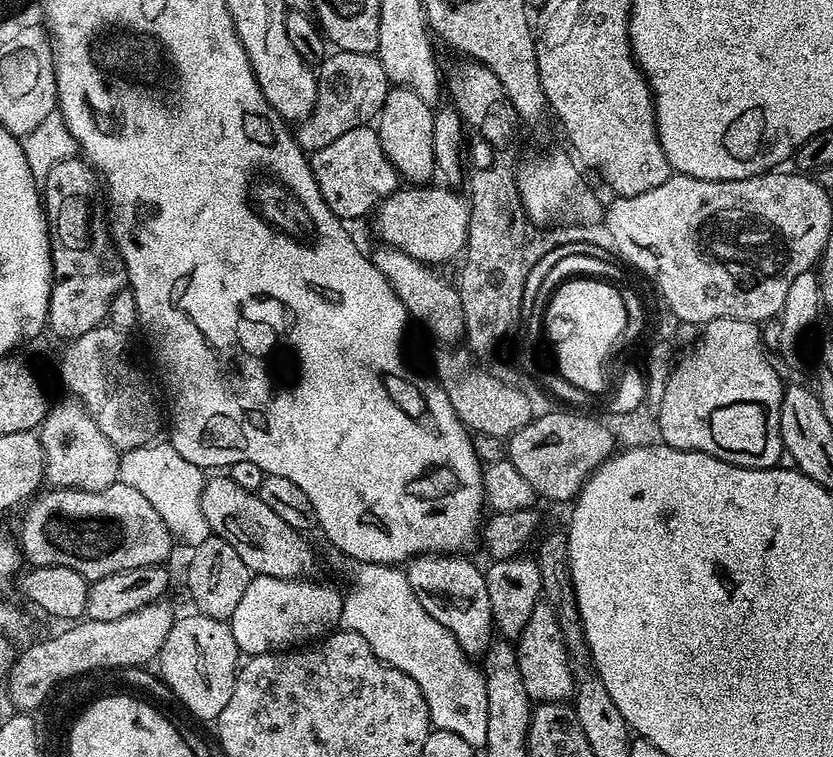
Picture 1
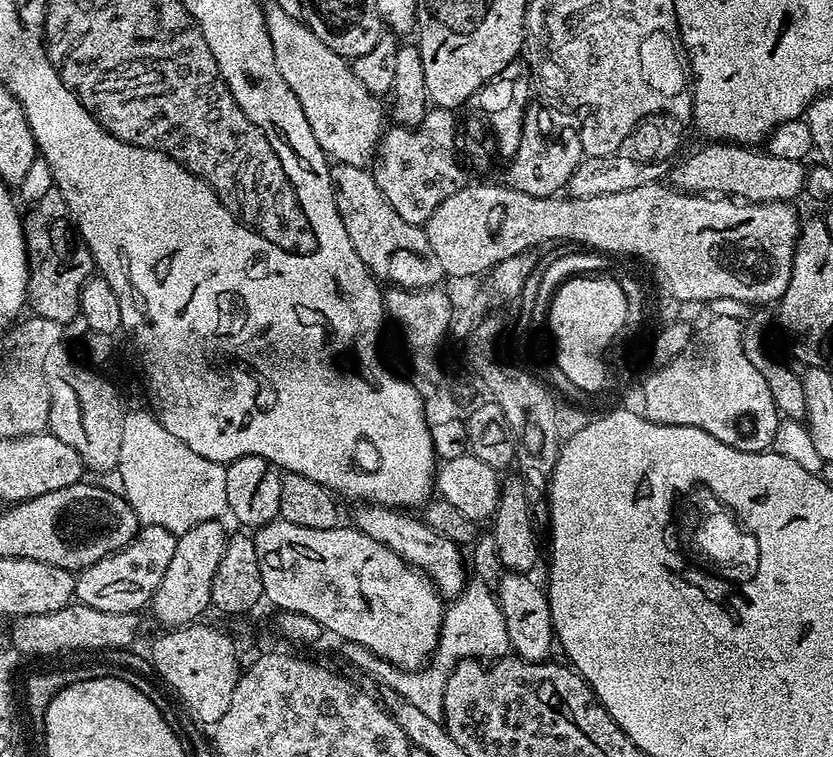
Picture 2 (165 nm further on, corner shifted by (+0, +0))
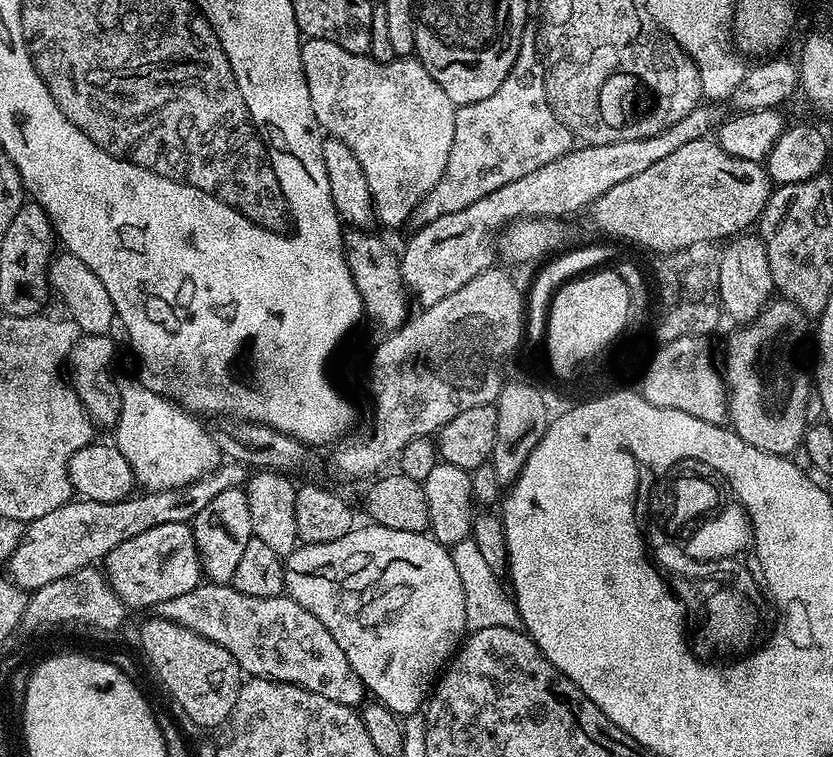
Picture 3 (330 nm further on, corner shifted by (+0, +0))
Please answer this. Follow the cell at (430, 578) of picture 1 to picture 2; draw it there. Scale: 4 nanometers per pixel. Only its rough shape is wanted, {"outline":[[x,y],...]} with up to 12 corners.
{"outline":[[367,502],[351,523],[424,573],[464,591],[461,545],[404,510]]}

